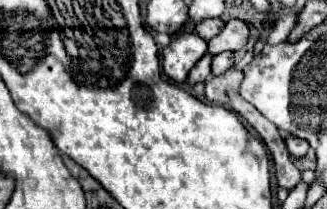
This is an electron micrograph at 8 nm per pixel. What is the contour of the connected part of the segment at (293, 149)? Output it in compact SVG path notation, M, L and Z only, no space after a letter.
M289 136L285 142L287 142L287 148L289 148L289 152L291 152L293 156L297 156L297 158L305 156L305 154L307 154L307 150L309 150L309 142L307 142L307 140L301 140L301 138Z

